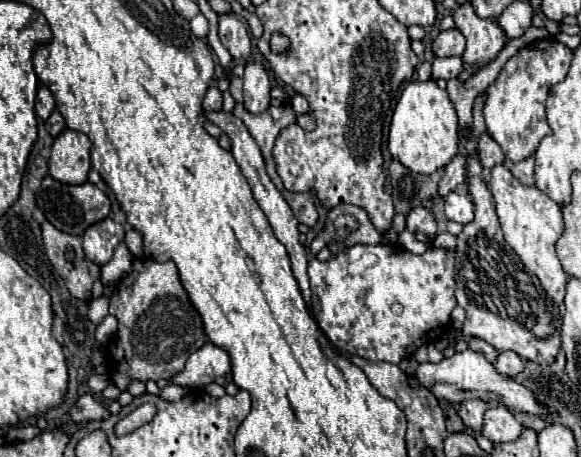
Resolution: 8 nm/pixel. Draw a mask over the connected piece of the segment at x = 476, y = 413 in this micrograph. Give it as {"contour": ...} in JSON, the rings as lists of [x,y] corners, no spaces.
{"contour":[[[471,399],[471,401],[463,401],[461,403],[461,411],[459,411],[459,417],[463,419],[463,423],[473,429],[475,433],[481,433],[481,427],[483,427],[483,415],[485,411],[489,409],[489,405],[481,399]]]}

